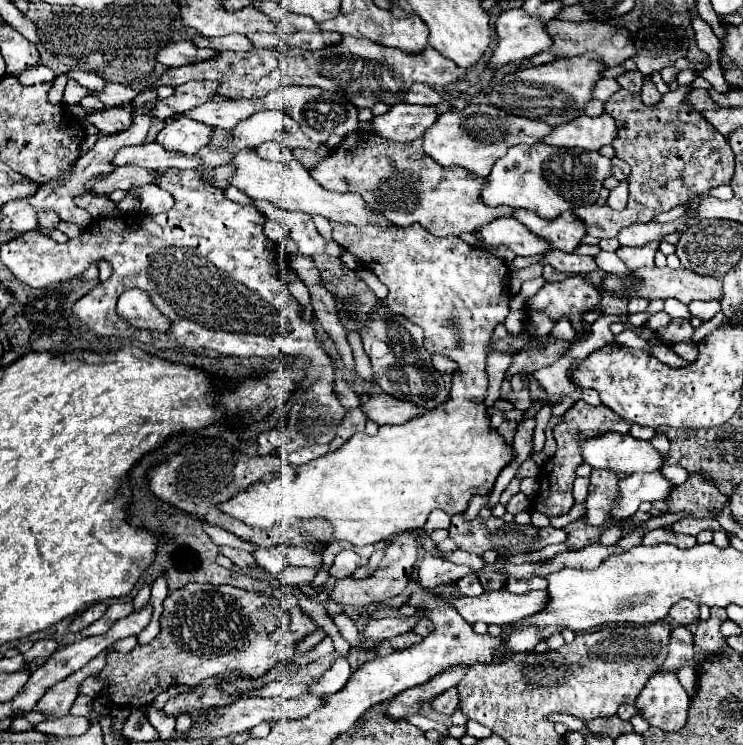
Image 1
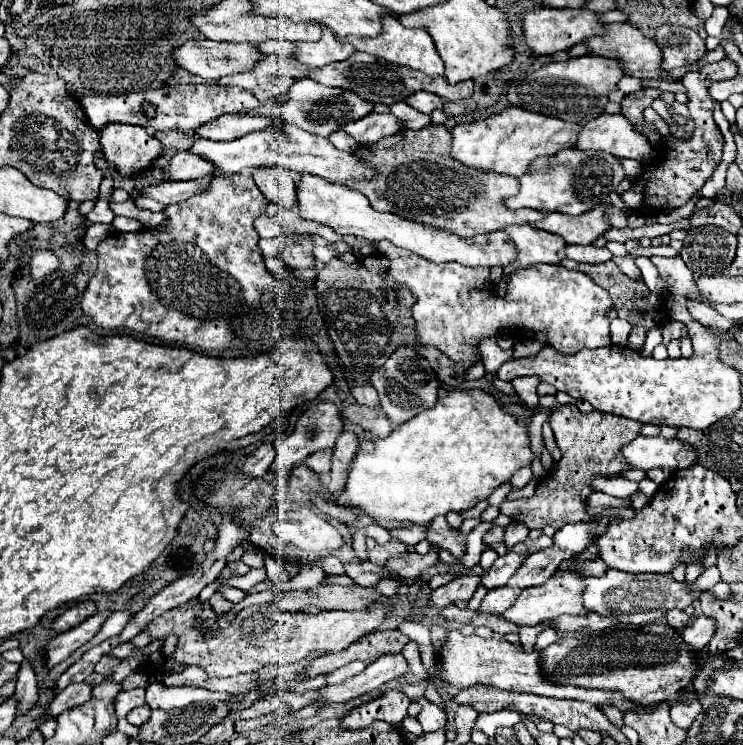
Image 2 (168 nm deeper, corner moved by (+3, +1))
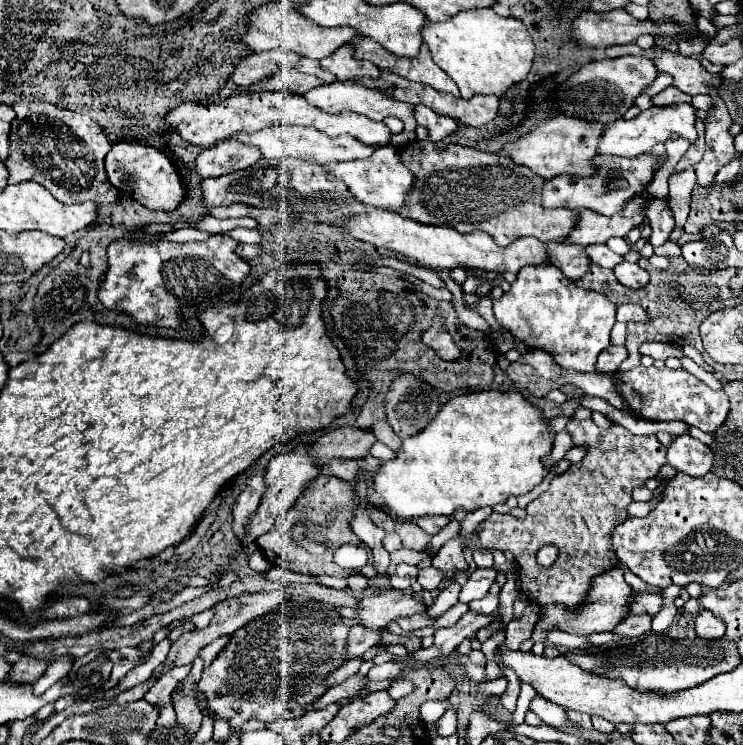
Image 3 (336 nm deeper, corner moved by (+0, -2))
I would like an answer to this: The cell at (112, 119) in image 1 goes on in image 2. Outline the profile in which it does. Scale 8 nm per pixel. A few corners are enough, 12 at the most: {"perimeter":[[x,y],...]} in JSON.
{"perimeter":[[109,124],[101,152],[121,176],[153,168],[161,142],[141,126]]}

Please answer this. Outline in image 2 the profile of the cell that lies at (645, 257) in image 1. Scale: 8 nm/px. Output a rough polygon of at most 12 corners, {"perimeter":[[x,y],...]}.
{"perimeter":[[631,254],[613,258],[613,262],[631,280],[639,280],[641,272]]}

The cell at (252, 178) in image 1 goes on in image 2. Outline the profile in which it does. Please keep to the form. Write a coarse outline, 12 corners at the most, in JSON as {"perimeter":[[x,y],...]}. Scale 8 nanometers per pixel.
{"perimeter":[[301,176],[301,218],[389,240],[437,264],[513,264],[503,230],[461,238],[377,212],[361,192]]}

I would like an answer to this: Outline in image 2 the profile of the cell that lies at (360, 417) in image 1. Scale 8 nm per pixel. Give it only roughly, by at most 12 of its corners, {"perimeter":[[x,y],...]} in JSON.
{"perimeter":[[343,432],[335,444],[329,496],[345,488],[359,440]]}

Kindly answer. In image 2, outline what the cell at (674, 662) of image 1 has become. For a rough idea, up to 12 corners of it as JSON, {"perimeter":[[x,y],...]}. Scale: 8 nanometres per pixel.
{"perimeter":[[701,614],[683,630],[683,638],[699,652],[709,644],[717,626]]}

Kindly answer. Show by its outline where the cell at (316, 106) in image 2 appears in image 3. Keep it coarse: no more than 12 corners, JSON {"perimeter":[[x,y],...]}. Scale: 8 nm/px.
{"perimeter":[[336,81],[304,93],[324,113],[358,113],[374,121],[396,115],[408,136],[416,141],[414,107],[396,103],[360,83]]}

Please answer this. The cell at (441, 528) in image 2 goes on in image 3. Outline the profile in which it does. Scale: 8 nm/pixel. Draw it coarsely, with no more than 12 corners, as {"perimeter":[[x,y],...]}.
{"perimeter":[[446,516],[418,518],[418,527],[436,535],[449,522]]}

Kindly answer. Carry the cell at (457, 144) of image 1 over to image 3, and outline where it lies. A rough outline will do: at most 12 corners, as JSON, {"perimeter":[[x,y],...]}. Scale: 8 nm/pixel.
{"perimeter":[[556,115],[502,153],[546,181],[592,175],[604,125]]}

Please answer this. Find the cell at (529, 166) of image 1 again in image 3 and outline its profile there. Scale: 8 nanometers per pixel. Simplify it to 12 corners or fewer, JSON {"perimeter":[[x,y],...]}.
{"perimeter":[[598,155],[590,177],[542,187],[544,207],[614,215],[646,189],[658,159]]}

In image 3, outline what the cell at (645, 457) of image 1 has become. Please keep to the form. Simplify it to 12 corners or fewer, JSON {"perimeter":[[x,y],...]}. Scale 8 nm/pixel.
{"perimeter":[[690,435],[676,437],[666,461],[692,477],[712,469],[712,449]]}

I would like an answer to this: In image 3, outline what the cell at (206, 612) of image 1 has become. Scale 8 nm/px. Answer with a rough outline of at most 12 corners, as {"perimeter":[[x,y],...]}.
{"perimeter":[[402,591],[358,601],[358,623],[370,631],[426,607]]}

